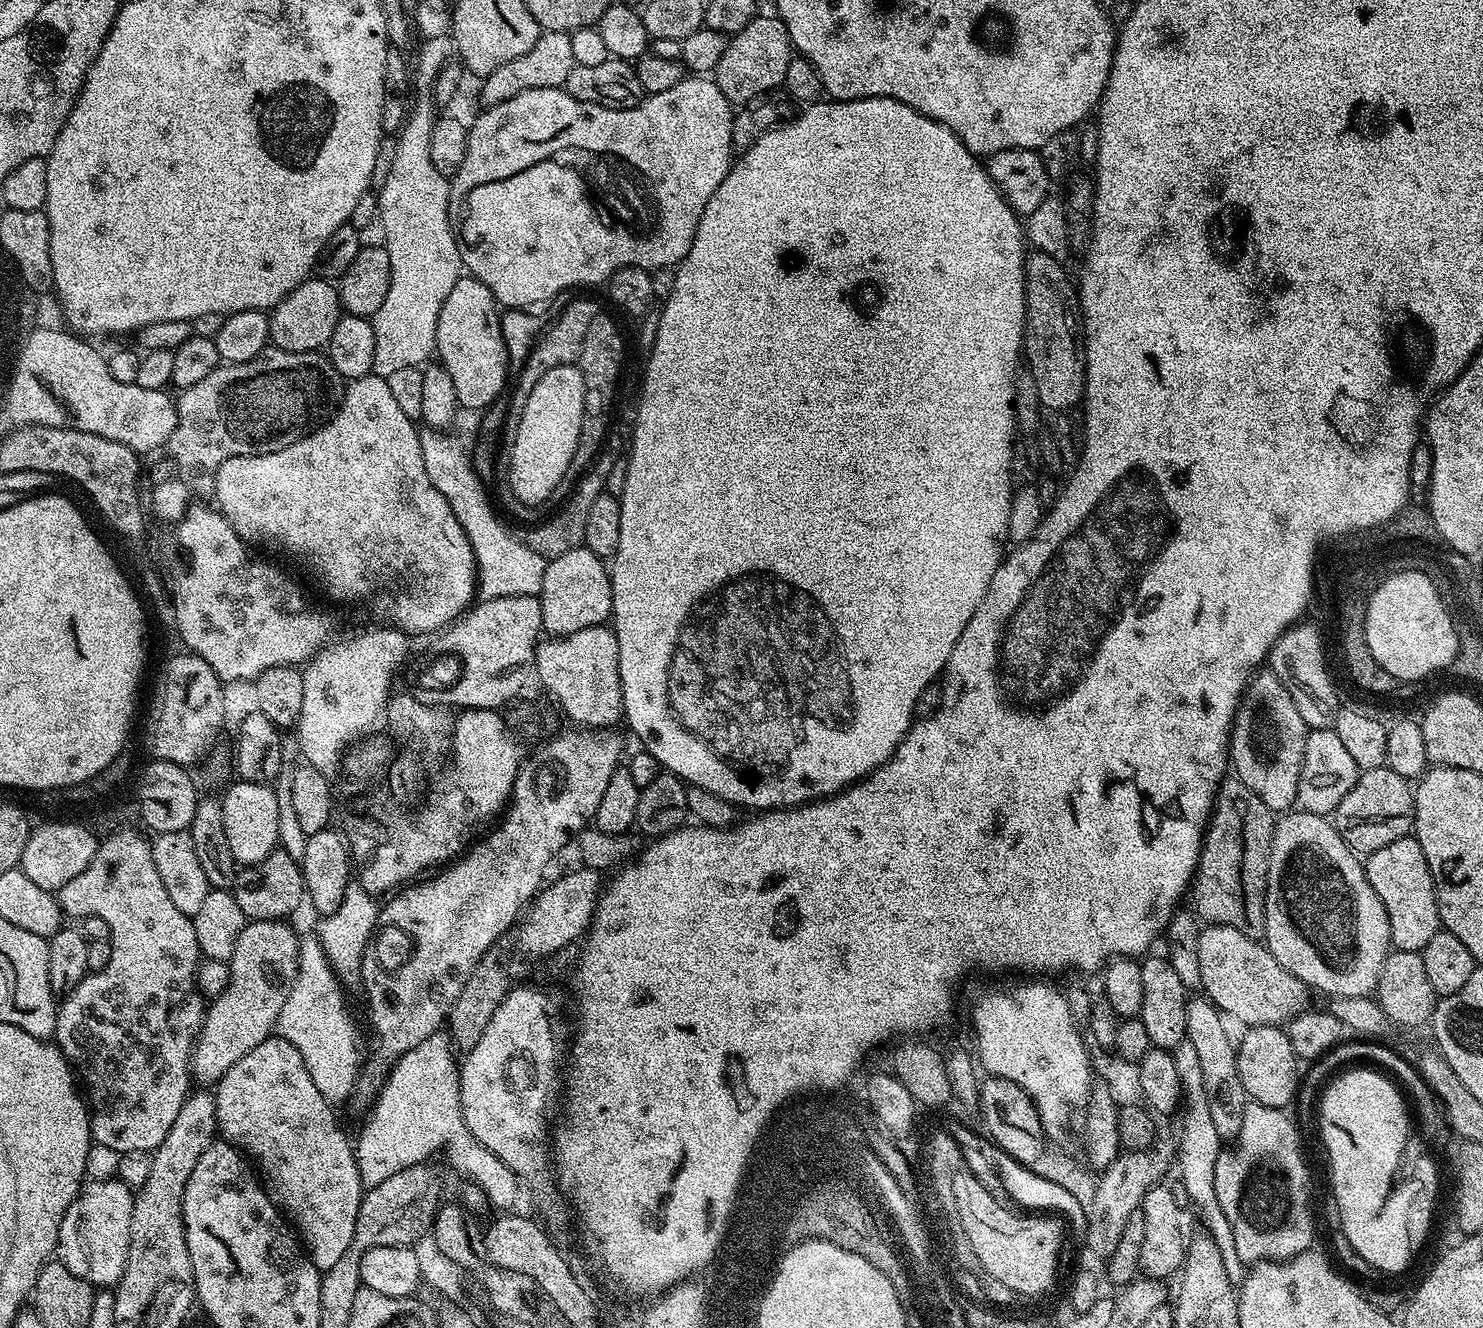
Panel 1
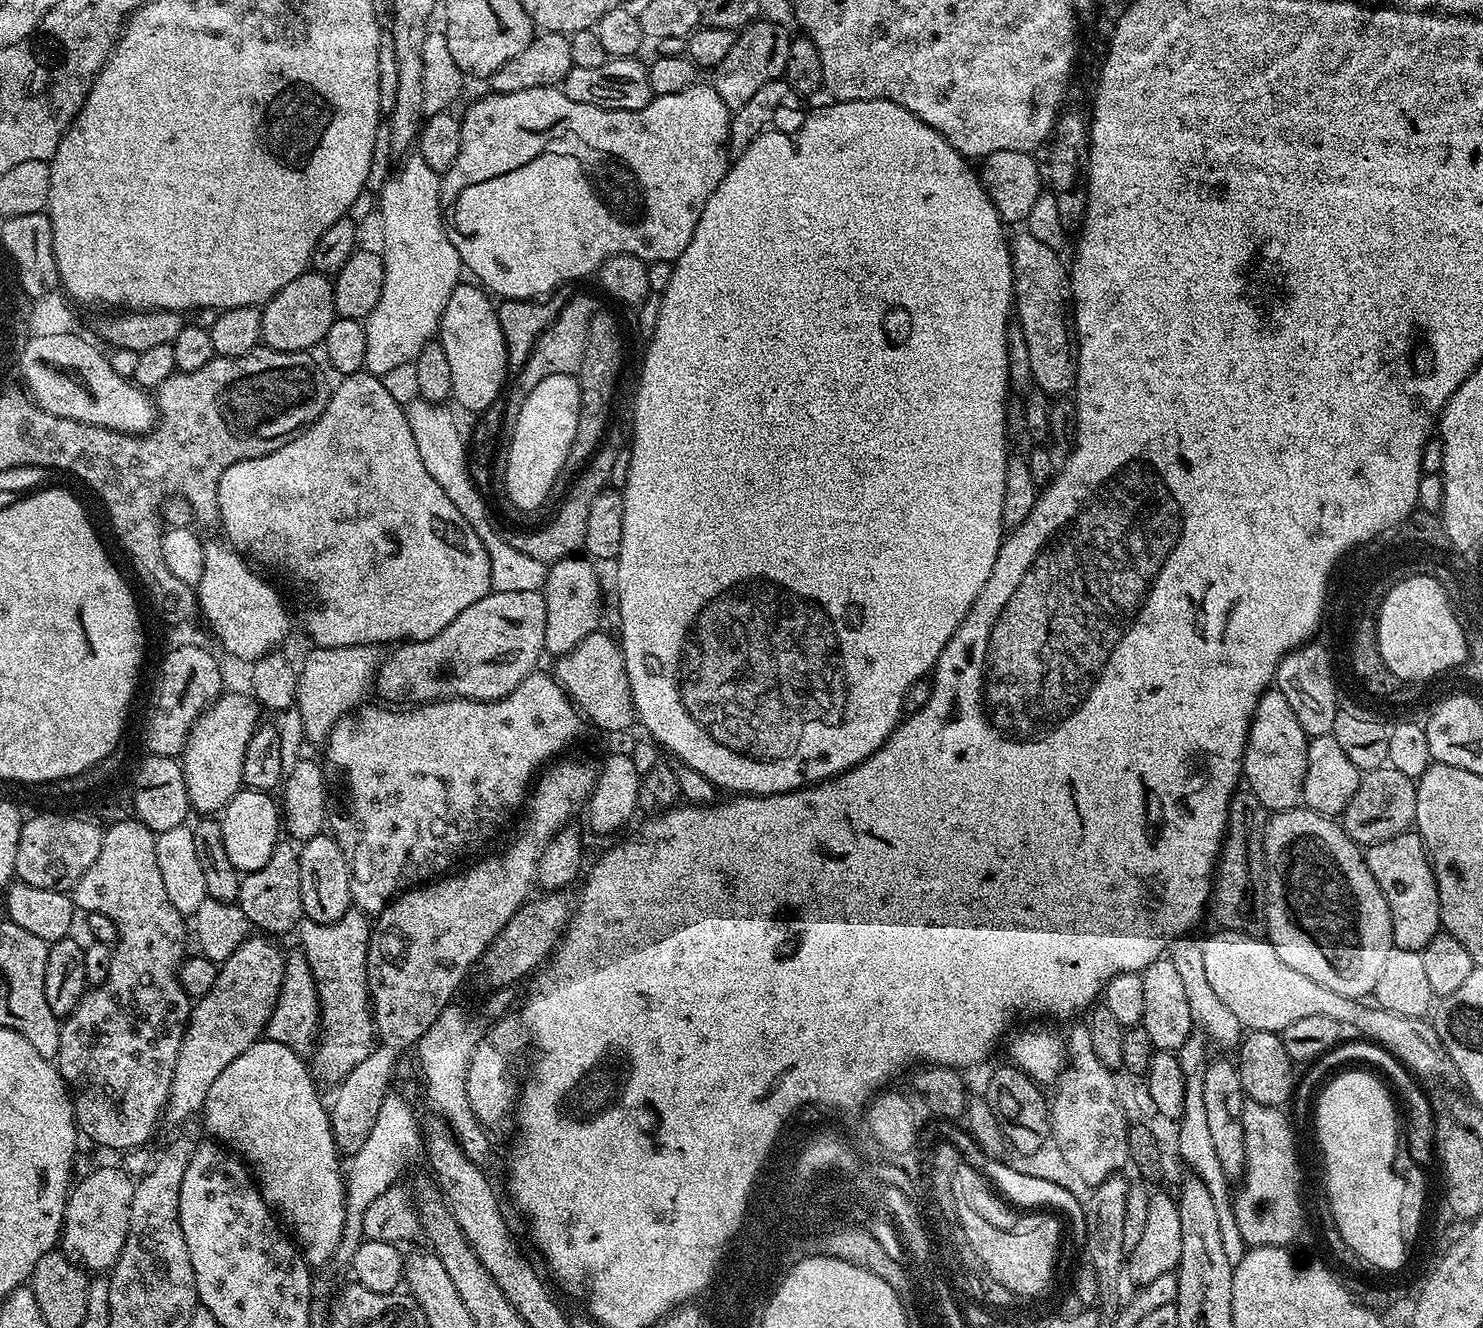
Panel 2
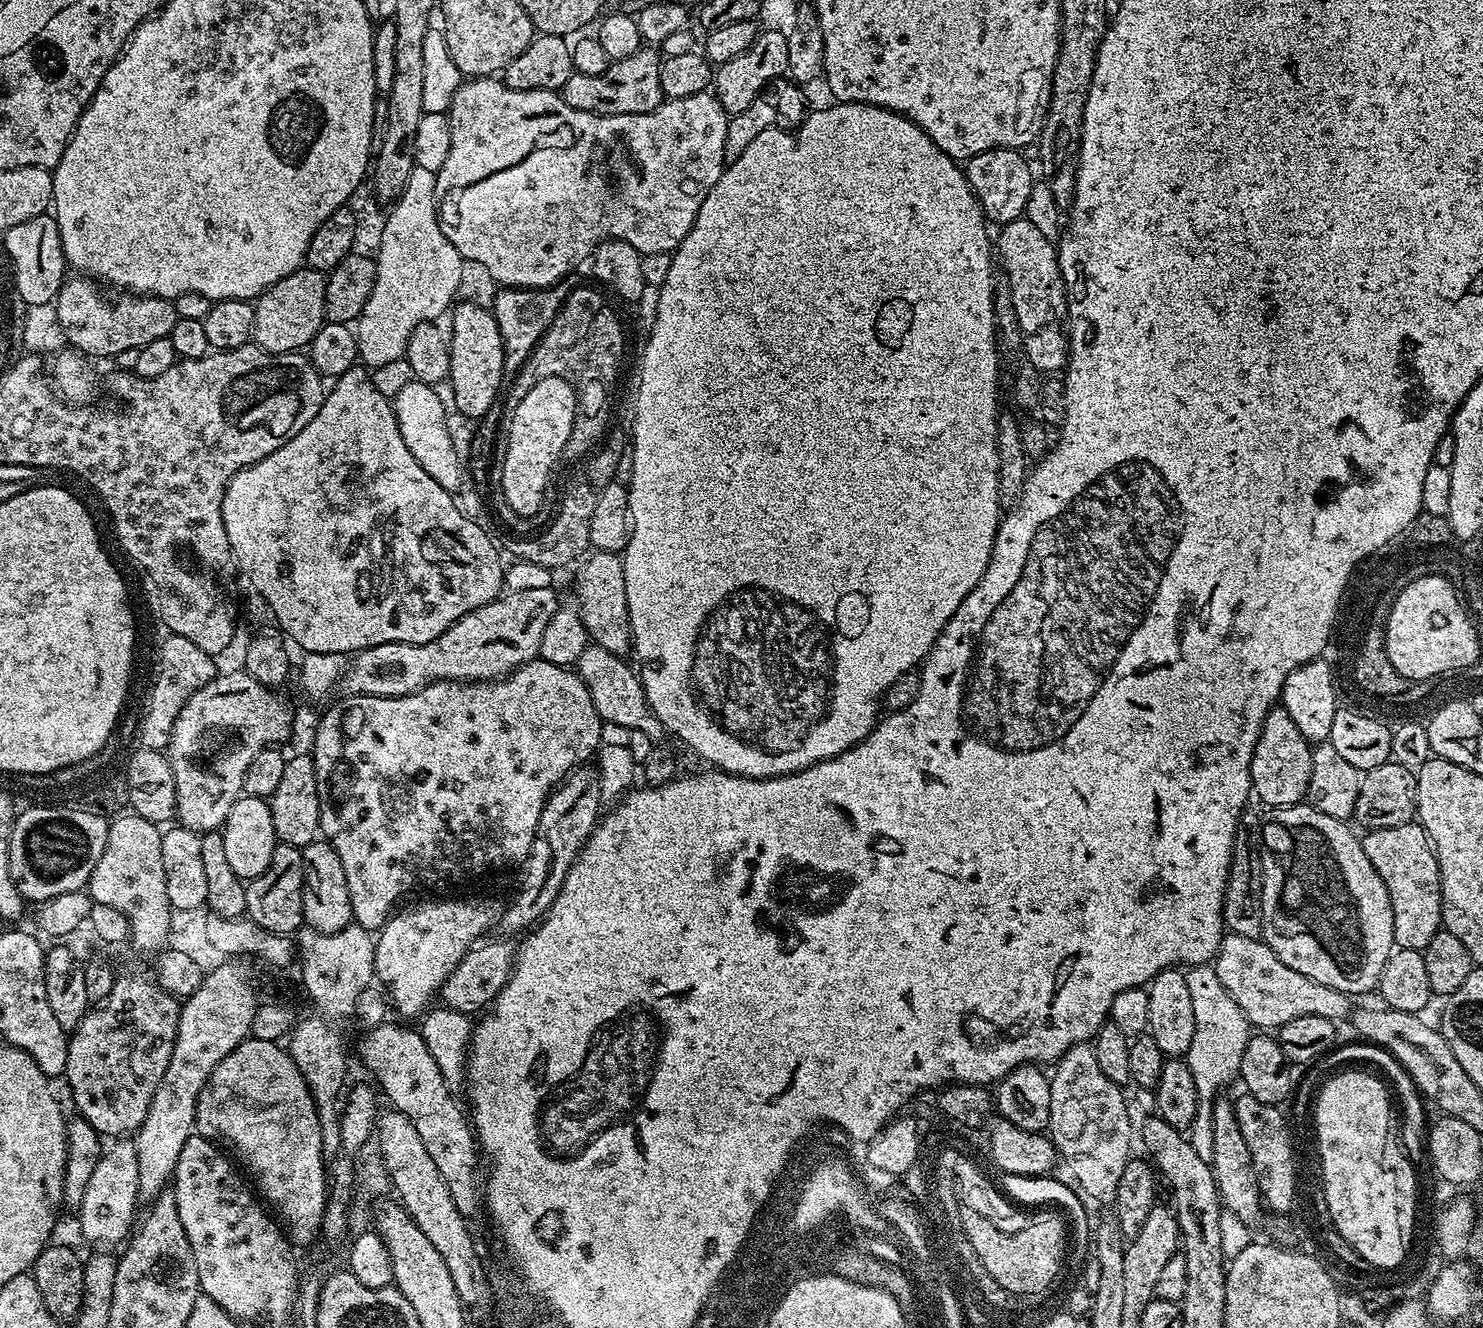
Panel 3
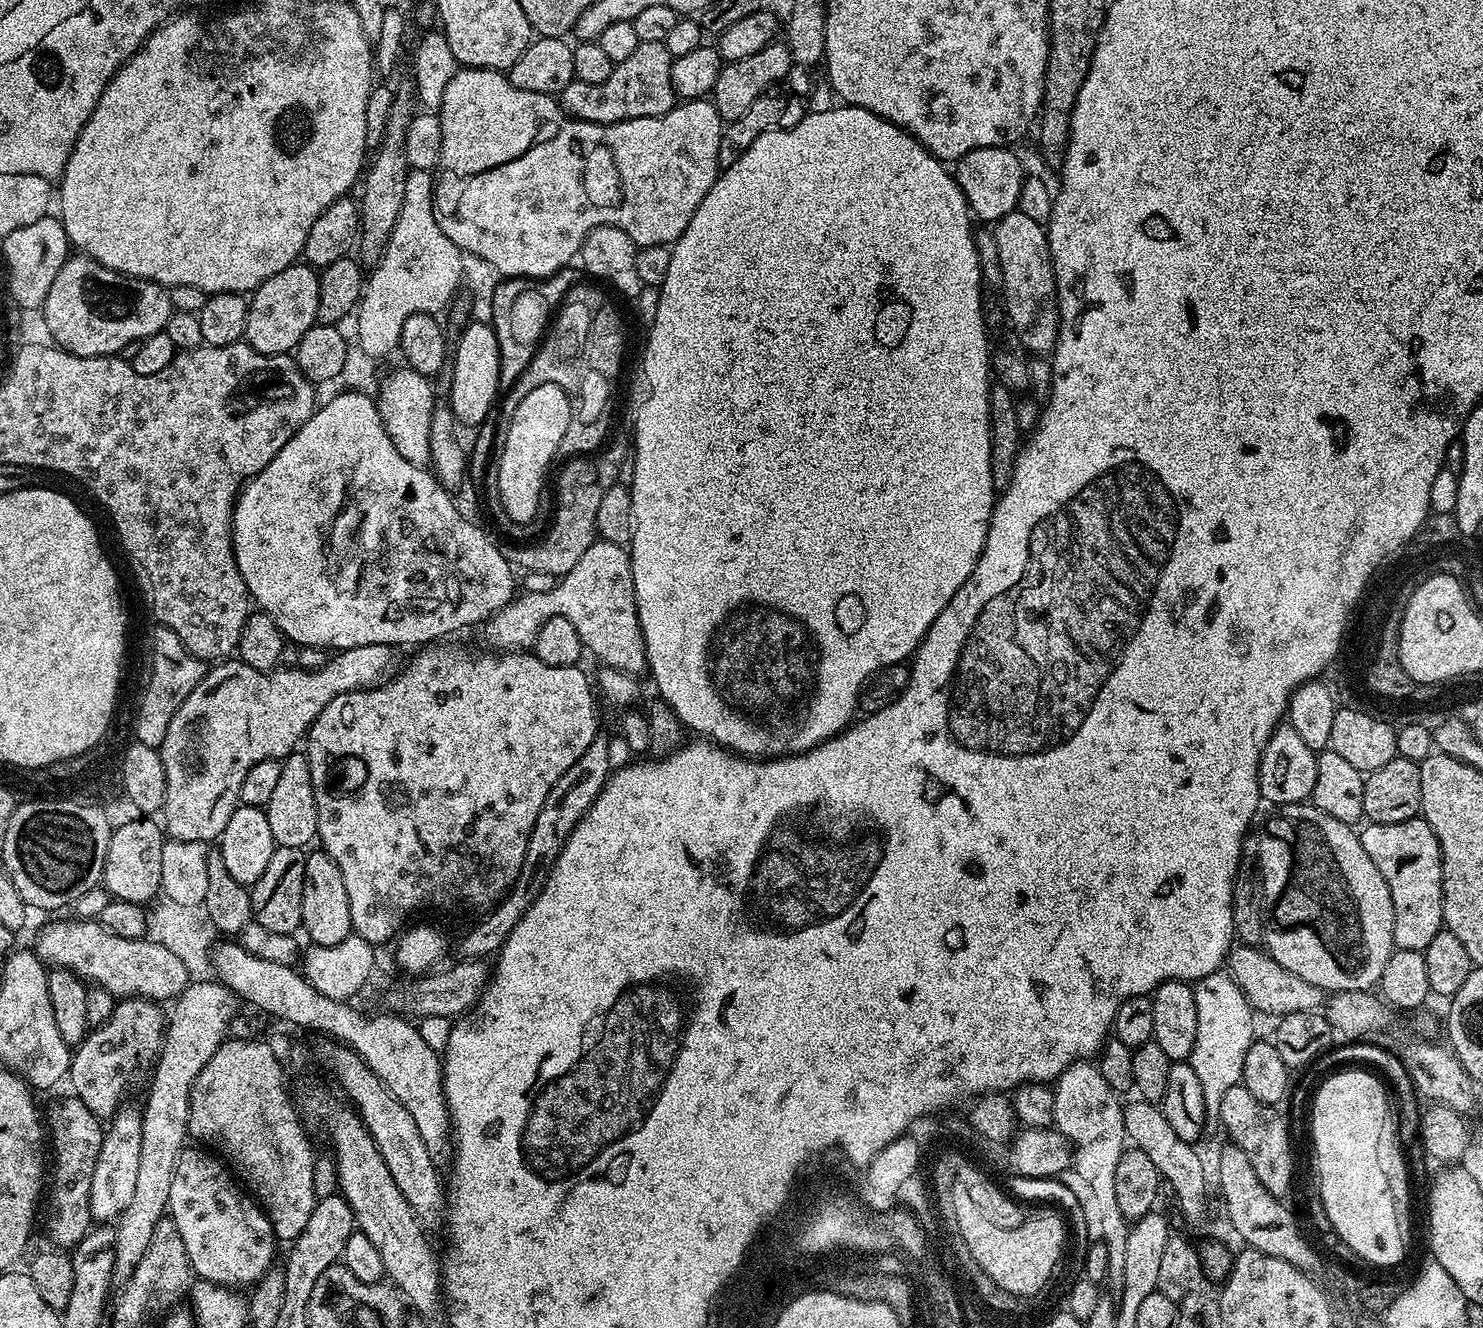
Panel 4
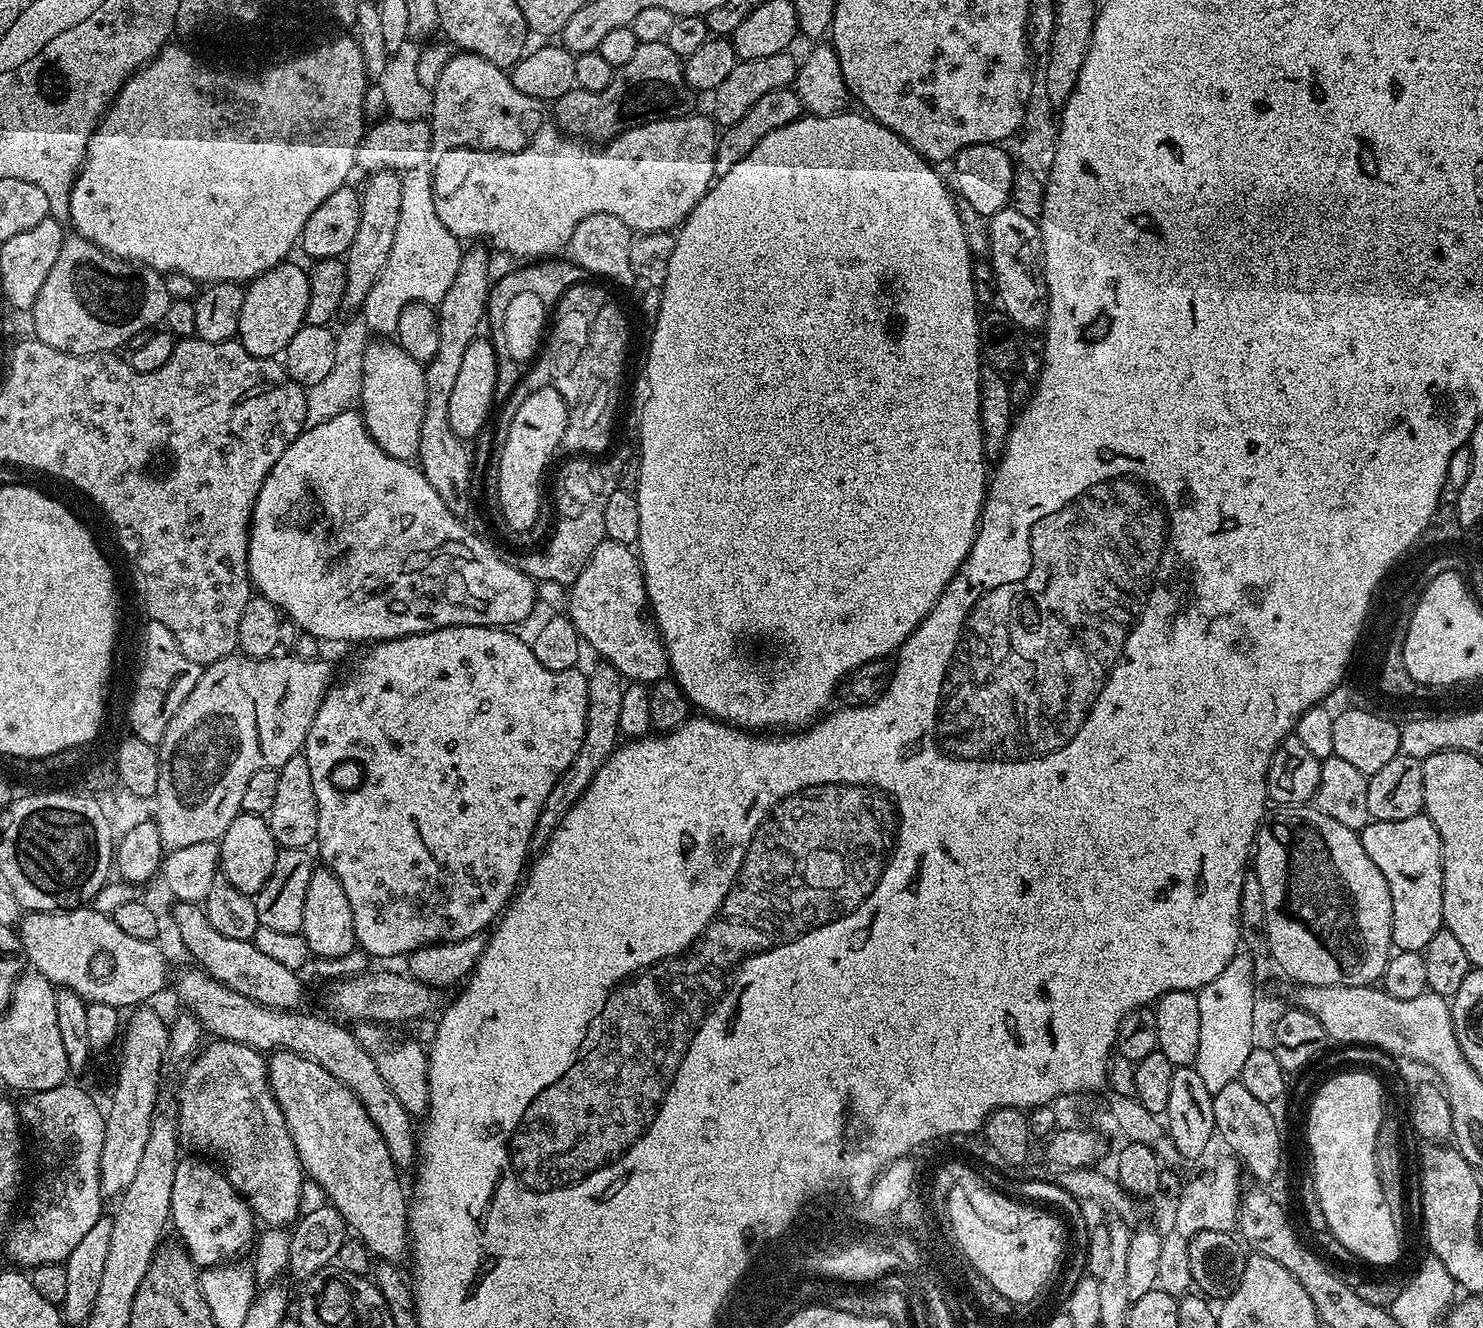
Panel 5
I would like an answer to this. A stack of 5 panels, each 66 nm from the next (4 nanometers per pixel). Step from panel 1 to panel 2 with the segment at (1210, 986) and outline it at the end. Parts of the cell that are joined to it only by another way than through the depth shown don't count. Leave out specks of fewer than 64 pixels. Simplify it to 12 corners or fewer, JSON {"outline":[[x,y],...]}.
{"outline":[[1216,930],[1206,978],[1241,1029],[1353,1024],[1417,1078],[1457,1075],[1435,1023],[1334,994],[1266,938]]}

